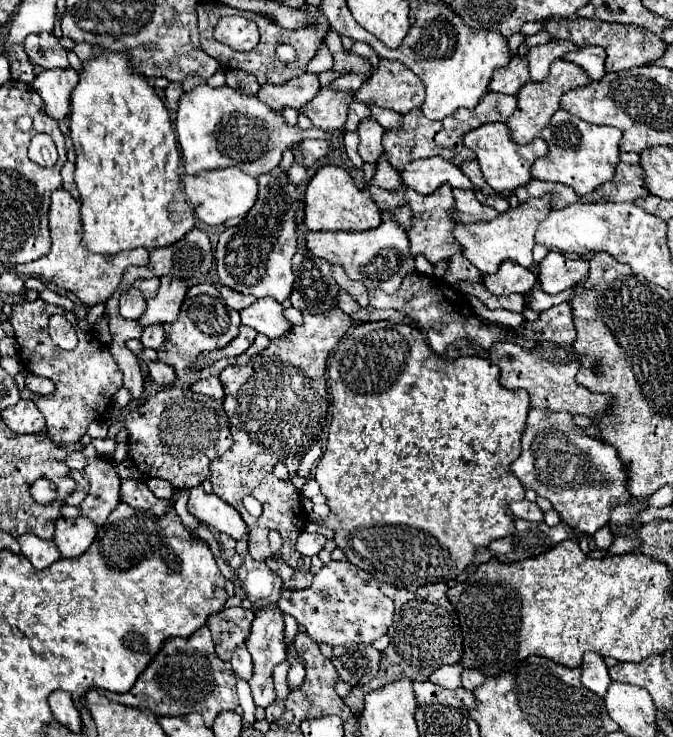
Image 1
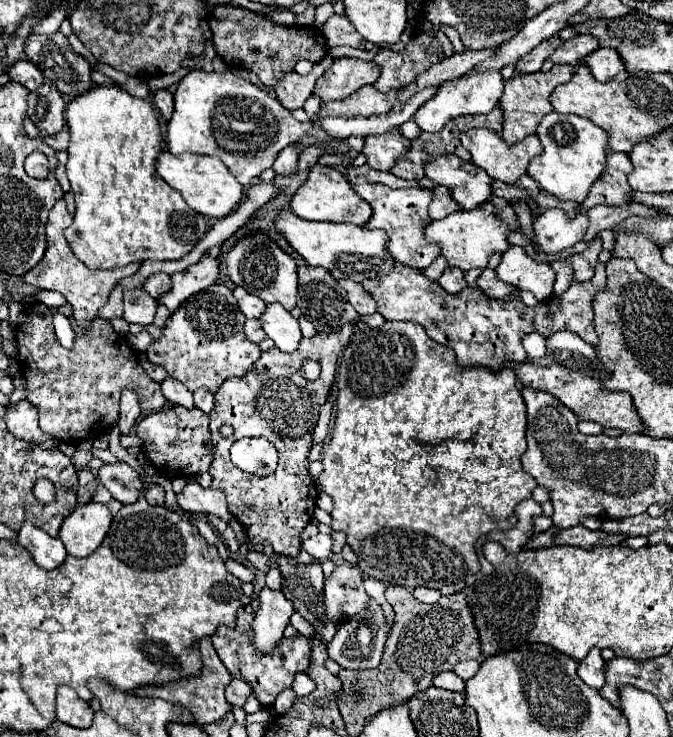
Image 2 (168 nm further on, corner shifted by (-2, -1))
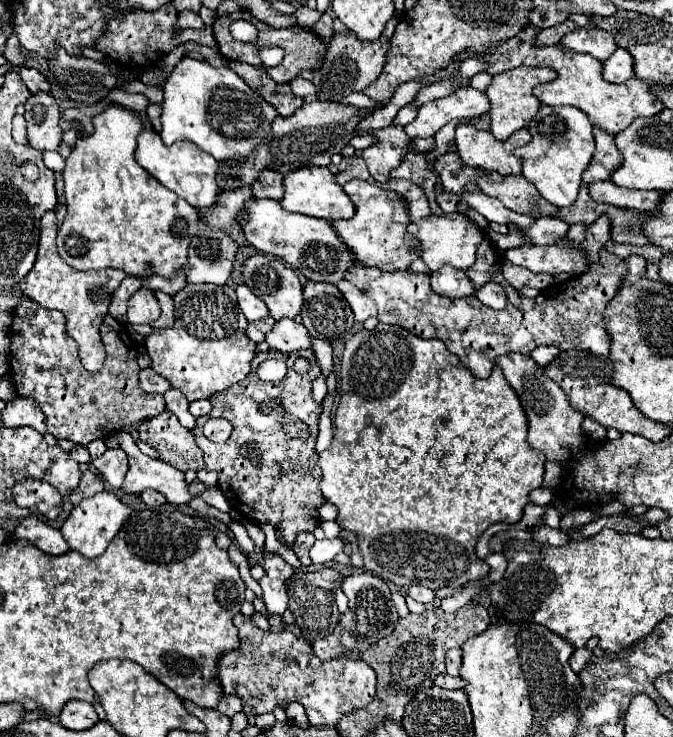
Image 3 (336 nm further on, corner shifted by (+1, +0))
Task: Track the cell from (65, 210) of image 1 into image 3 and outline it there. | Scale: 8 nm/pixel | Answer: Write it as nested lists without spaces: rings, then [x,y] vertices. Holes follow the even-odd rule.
[[[47,212],[41,218],[41,240],[39,240],[37,260],[35,260],[35,266],[31,268],[31,272],[27,274],[27,278],[23,278],[23,282],[19,282],[19,288],[27,298],[35,300],[39,306],[63,312],[63,316],[67,320],[67,334],[79,344],[79,358],[81,358],[83,368],[87,372],[99,372],[103,366],[103,360],[105,360],[105,348],[103,348],[103,342],[99,336],[99,326],[107,314],[107,306],[111,302],[115,288],[125,278],[125,272],[111,270],[111,268],[105,268],[101,272],[73,270],[57,254],[57,246],[55,246],[57,224],[55,222],[57,222],[55,212]]]

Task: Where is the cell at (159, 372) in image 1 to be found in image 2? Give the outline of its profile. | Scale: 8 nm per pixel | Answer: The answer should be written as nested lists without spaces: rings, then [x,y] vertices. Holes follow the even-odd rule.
[[[168,377],[168,379],[162,381],[162,393],[164,393],[164,397],[166,397],[170,403],[192,407],[192,393],[190,393],[182,383],[178,383],[178,381],[172,379],[172,377]]]

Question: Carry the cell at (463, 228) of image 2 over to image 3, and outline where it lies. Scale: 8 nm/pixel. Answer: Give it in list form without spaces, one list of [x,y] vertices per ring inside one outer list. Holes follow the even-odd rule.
[[[431,214],[427,218],[421,218],[419,222],[411,222],[407,226],[407,232],[419,240],[421,260],[427,264],[431,272],[439,270],[445,264],[467,270],[475,262],[477,246],[483,240],[483,230],[463,214],[443,214],[443,216]]]

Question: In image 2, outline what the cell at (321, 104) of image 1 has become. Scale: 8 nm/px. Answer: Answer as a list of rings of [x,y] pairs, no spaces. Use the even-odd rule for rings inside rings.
[[[334,59],[332,67],[316,81],[314,95],[318,95],[320,103],[326,105],[330,101],[346,99],[360,87],[374,83],[380,75],[380,69],[372,61],[360,59]]]

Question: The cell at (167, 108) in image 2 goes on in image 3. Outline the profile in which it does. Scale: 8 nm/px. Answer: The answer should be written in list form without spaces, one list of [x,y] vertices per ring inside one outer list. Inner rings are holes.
[[[149,104],[145,112],[147,112],[147,116],[149,116],[151,124],[153,124],[153,130],[159,132],[159,126],[161,126],[161,104]]]

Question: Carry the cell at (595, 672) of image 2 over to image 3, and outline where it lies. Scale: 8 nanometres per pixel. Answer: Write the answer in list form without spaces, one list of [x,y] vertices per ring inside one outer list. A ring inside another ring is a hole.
[[[591,638],[585,646],[581,646],[581,648],[575,648],[575,652],[573,652],[573,656],[571,656],[571,660],[569,660],[569,664],[571,664],[571,668],[575,670],[575,672],[579,672],[579,670],[583,670],[583,666],[589,662],[589,658],[591,658],[591,654],[593,654],[593,648],[597,646],[597,638]]]

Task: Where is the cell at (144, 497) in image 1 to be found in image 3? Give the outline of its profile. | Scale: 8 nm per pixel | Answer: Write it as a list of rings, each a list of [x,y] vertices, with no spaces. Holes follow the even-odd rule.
[[[107,448],[107,452],[95,458],[91,464],[103,476],[105,482],[109,482],[117,490],[121,488],[123,478],[127,474],[127,456],[121,448]]]

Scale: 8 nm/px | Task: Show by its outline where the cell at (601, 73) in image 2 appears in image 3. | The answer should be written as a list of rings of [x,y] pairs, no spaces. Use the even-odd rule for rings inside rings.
[[[617,48],[613,52],[613,56],[607,62],[603,62],[603,78],[607,82],[623,84],[623,82],[627,82],[633,76],[635,76],[633,56],[627,50],[623,50],[623,48]]]

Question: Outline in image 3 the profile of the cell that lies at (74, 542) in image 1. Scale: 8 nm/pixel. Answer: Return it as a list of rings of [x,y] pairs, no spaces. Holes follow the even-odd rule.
[[[99,492],[91,498],[85,498],[79,502],[77,508],[73,508],[71,516],[65,520],[61,532],[69,544],[71,550],[81,552],[85,558],[97,558],[99,554],[105,552],[109,542],[115,538],[115,534],[123,528],[123,524],[131,518],[135,510],[121,502],[113,492]]]

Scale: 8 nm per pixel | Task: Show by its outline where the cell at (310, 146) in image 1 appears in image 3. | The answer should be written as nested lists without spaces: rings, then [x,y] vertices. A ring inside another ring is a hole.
[[[263,170],[257,182],[253,184],[253,196],[255,198],[271,198],[271,200],[281,200],[283,196],[283,176],[277,174],[275,170]]]

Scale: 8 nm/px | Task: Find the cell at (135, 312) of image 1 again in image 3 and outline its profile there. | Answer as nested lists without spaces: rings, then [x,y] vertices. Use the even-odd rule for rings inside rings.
[[[139,288],[127,304],[127,320],[131,324],[151,324],[159,318],[159,302],[153,298],[153,292],[149,288]]]

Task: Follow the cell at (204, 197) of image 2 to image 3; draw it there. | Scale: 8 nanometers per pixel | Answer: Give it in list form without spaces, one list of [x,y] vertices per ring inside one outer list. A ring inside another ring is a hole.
[[[143,130],[137,138],[137,150],[135,160],[139,166],[143,166],[155,180],[159,180],[163,186],[185,198],[195,208],[211,206],[219,194],[219,186],[215,182],[215,170],[217,160],[207,154],[205,150],[199,150],[193,142],[175,142],[167,146],[157,132]]]

